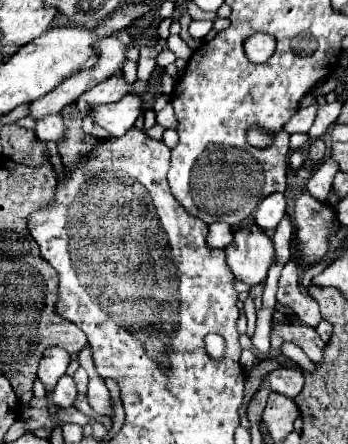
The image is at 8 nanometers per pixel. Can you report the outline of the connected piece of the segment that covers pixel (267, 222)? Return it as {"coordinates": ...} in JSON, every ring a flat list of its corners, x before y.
{"coordinates":[[273,193,259,203,255,211,255,223,261,229,275,229,283,215,285,215,285,197,283,193]]}

